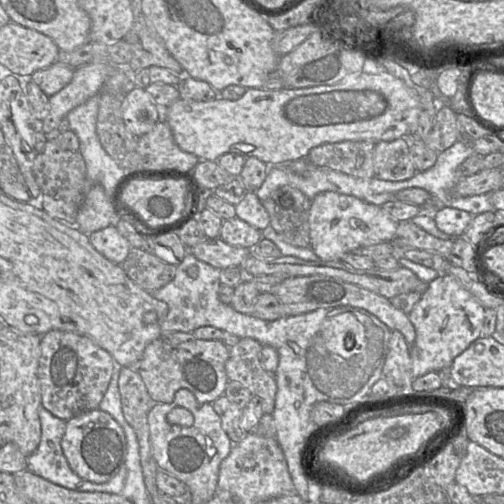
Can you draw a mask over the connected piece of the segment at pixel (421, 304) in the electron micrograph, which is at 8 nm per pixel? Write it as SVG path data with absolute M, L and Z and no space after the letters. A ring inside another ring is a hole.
M441 273L428 283L421 299L408 314L416 338L410 347L412 377L449 369L453 360L481 335L485 307L456 278Z

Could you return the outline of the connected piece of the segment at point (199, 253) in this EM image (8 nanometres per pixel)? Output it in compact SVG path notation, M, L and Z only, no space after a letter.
M220 237L215 239L207 238L188 249L198 260L219 270L228 267L241 267L244 260L250 256L250 250L231 246Z

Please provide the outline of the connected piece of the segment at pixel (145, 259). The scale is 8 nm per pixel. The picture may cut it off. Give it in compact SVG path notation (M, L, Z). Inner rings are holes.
M131 247L121 266L136 285L153 292L174 279L178 265L168 264L152 253Z

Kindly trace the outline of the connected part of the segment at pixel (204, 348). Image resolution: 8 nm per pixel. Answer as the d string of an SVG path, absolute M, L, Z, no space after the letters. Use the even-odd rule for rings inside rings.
M166 332L152 341L136 366L127 366L141 375L151 399L156 403L172 403L176 391L189 390L199 404L213 403L224 394L229 379L225 363L230 348L221 340L200 340L191 332Z

